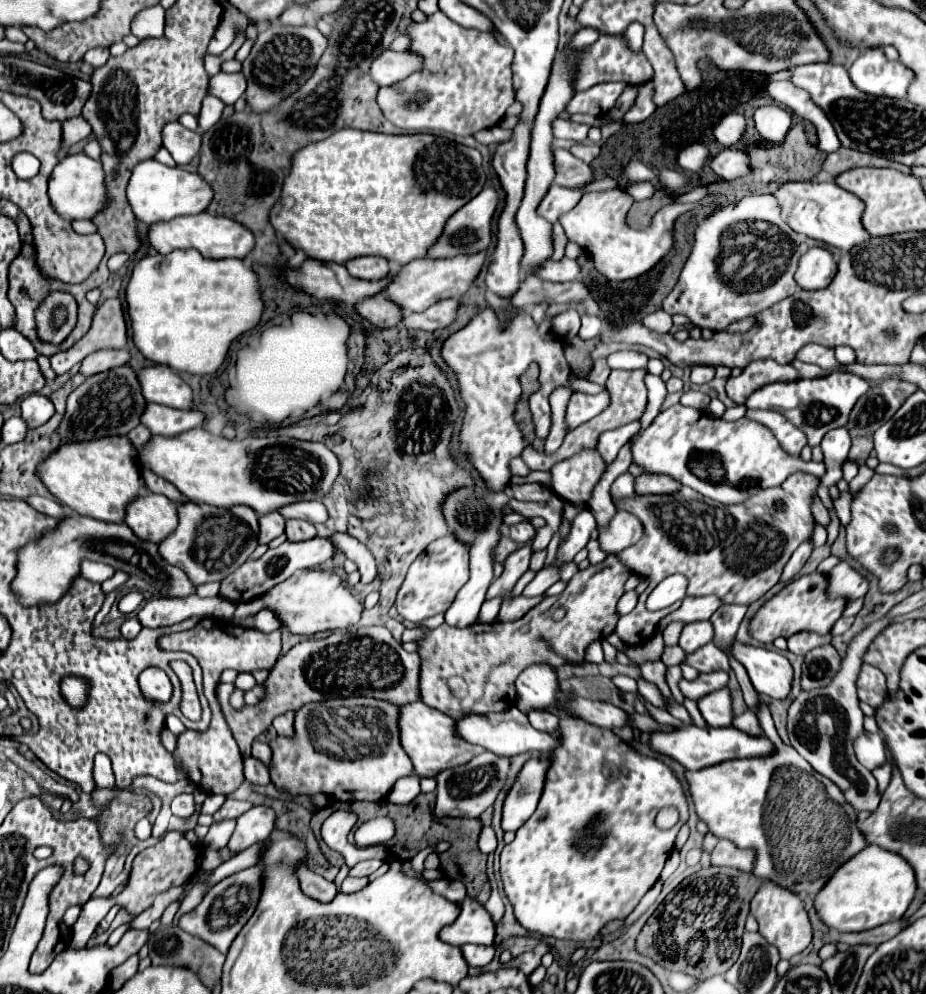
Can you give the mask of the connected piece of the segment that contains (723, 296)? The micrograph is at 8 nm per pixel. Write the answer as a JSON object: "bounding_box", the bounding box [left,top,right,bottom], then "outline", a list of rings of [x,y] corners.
{"bounding_box":[662,195,802,331],"outline":[[[774,195],[742,197],[696,225],[690,255],[662,307],[670,315],[686,315],[696,327],[722,331],[732,321],[752,317],[798,289],[794,273],[802,255],[800,245],[800,235],[782,221]]]}

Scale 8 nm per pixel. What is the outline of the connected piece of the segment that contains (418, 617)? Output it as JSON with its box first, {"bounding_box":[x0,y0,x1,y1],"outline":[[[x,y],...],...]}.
{"bounding_box":[396,533,470,623],"outline":[[[452,533],[430,543],[410,565],[408,575],[398,591],[396,607],[402,619],[420,623],[436,613],[444,613],[452,605],[456,593],[468,581],[468,563],[470,563],[470,543],[458,541]]]}

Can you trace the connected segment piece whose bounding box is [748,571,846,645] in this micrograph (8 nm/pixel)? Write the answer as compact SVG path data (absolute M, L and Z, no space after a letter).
M808 573L794 581L790 581L784 589L780 589L776 595L772 595L750 619L748 633L758 639L764 645L770 645L778 637L790 637L800 631L814 631L820 635L830 633L832 625L842 617L842 611L846 607L846 599L838 597L834 601L828 599L828 577L824 573Z

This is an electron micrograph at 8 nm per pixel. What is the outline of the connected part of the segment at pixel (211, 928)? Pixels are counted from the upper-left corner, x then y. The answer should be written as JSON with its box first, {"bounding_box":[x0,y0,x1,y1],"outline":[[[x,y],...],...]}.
{"bounding_box":[178,865,262,953],"outline":[[[254,865],[254,867],[242,869],[234,875],[218,881],[214,887],[210,887],[210,891],[206,893],[202,903],[194,911],[188,911],[180,917],[178,927],[184,929],[186,933],[210,943],[220,953],[226,953],[228,947],[232,945],[234,937],[240,933],[240,929],[246,925],[246,921],[254,913],[260,893],[262,893],[262,867]]]}

